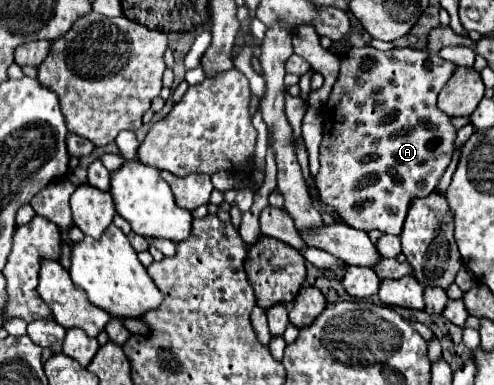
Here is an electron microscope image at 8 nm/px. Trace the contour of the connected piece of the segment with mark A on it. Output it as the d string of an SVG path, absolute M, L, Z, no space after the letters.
M374 47L352 49L342 55L340 75L322 107L324 137L320 143L320 171L316 189L320 199L348 225L360 231L378 229L388 235L400 235L408 205L414 199L428 197L454 155L456 127L450 117L436 107L436 97L452 77L456 65L436 53L418 49L378 51Z

